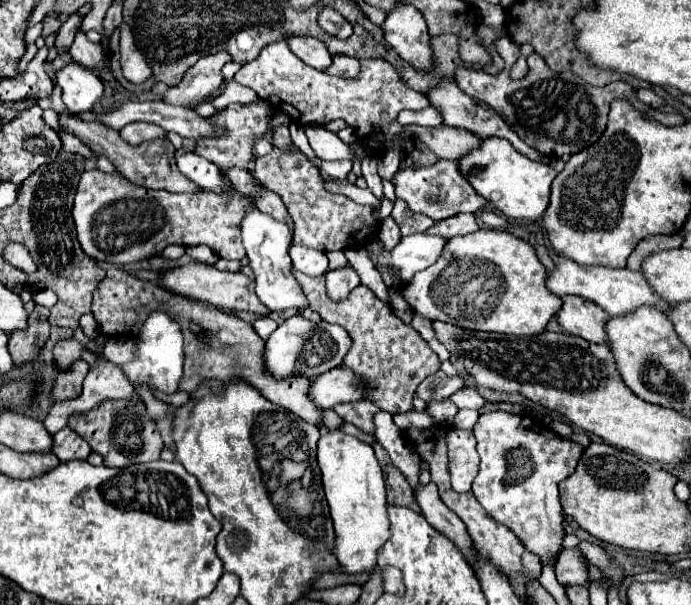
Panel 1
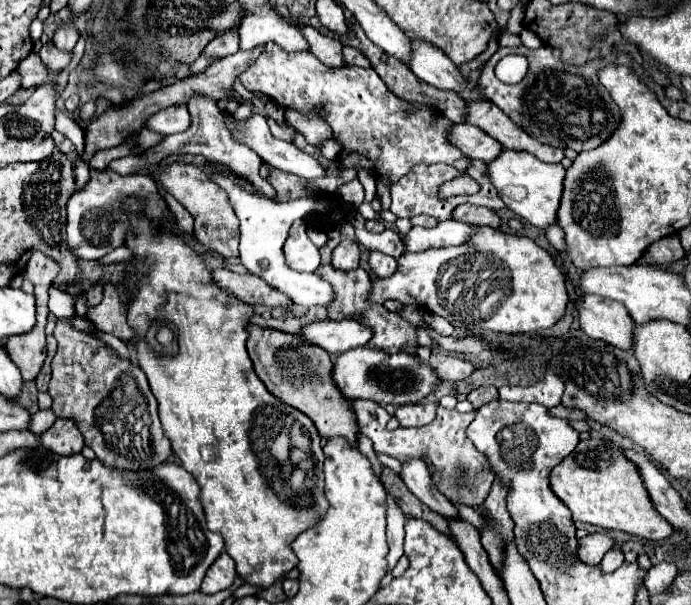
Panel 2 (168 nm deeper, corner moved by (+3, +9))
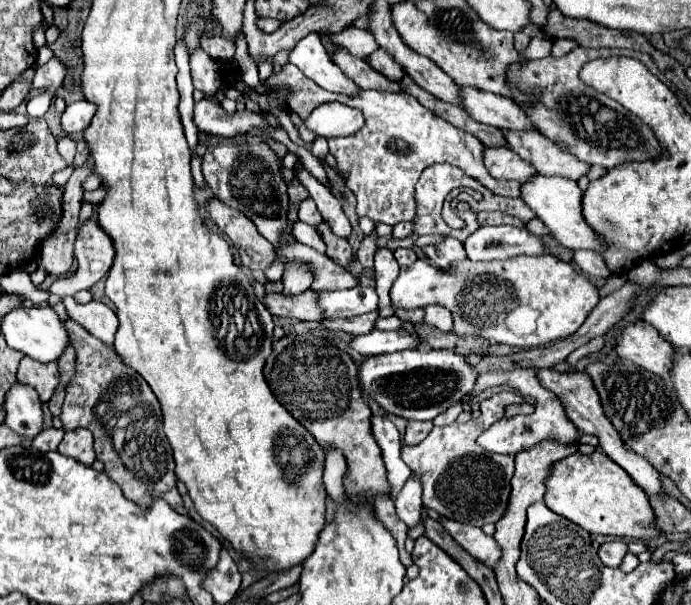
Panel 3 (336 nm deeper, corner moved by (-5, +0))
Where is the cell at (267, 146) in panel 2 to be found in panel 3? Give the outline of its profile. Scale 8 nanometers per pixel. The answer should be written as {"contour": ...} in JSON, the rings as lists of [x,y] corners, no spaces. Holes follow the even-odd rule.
{"contour":[[[301,169],[299,171],[299,179],[301,183],[307,187],[311,199],[317,203],[319,207],[319,213],[323,217],[323,221],[329,223],[331,231],[343,239],[349,239],[353,227],[347,219],[347,215],[343,213],[343,207],[341,207],[341,201],[329,191],[329,187],[321,185],[307,169]]]}

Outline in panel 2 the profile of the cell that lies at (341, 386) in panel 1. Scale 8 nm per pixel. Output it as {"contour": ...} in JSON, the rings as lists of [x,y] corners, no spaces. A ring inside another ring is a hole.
{"contour":[[[351,348],[351,352],[343,352],[333,360],[333,382],[341,390],[341,394],[347,400],[353,398],[365,398],[365,400],[377,400],[379,404],[413,404],[423,400],[427,394],[433,392],[437,386],[437,378],[431,366],[423,366],[417,356],[409,354],[385,354],[377,348]]]}

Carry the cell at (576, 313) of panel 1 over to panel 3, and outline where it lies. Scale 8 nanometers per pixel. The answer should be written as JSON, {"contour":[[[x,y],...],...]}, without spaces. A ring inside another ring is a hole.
{"contour":[[[635,321],[627,325],[619,337],[617,355],[621,359],[637,363],[655,375],[669,377],[675,347],[669,341],[663,341],[659,331],[647,321]]]}

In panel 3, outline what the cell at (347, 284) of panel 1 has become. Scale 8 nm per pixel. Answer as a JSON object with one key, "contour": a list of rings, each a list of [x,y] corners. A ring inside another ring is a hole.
{"contour":[[[375,233],[365,235],[365,239],[361,241],[361,247],[357,251],[357,263],[361,263],[363,267],[373,267],[373,257],[377,251],[377,243],[375,243]]]}

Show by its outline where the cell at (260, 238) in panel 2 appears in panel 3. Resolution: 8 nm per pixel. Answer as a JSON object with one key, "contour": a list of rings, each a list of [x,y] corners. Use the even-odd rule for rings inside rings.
{"contour":[[[357,285],[355,289],[345,291],[319,291],[319,303],[325,309],[327,319],[339,319],[377,311],[379,297],[375,287]]]}

